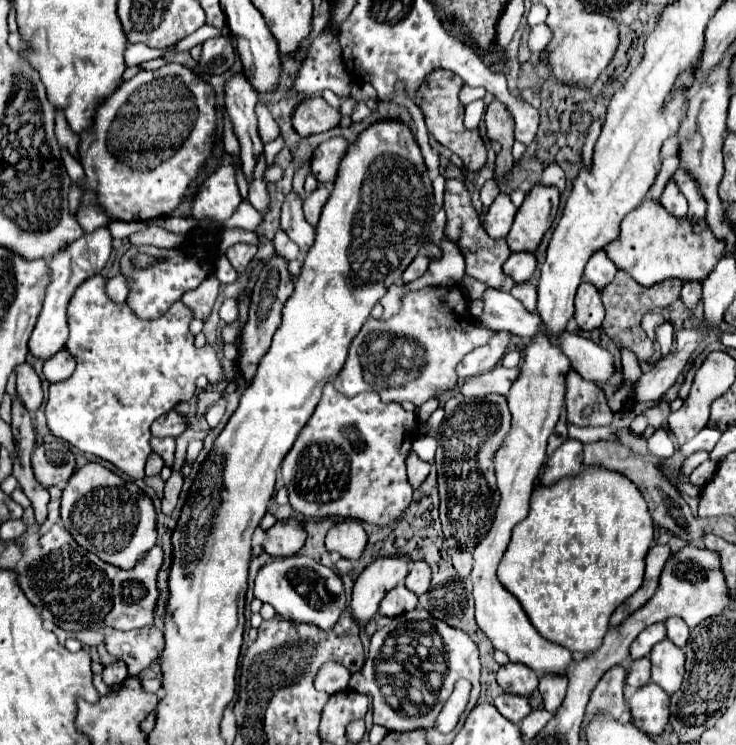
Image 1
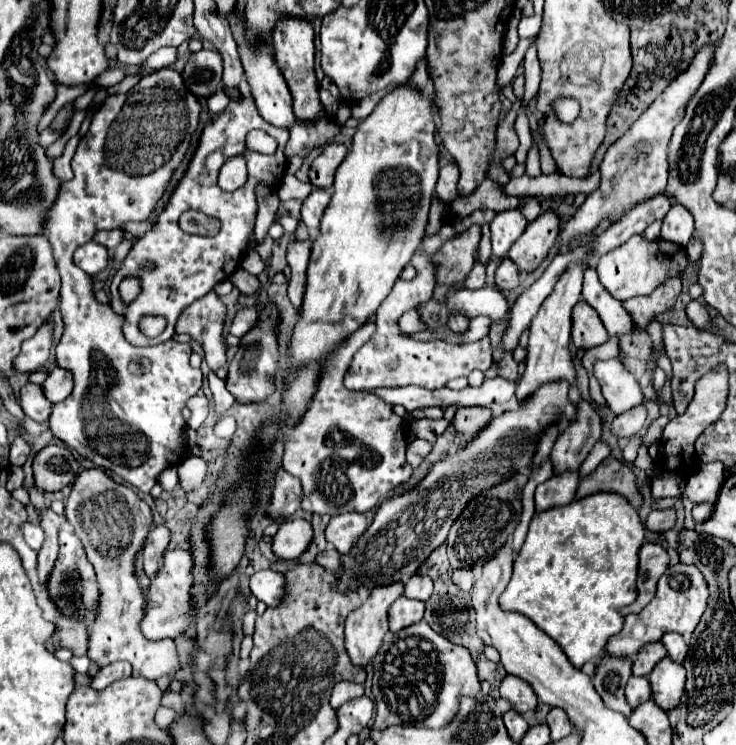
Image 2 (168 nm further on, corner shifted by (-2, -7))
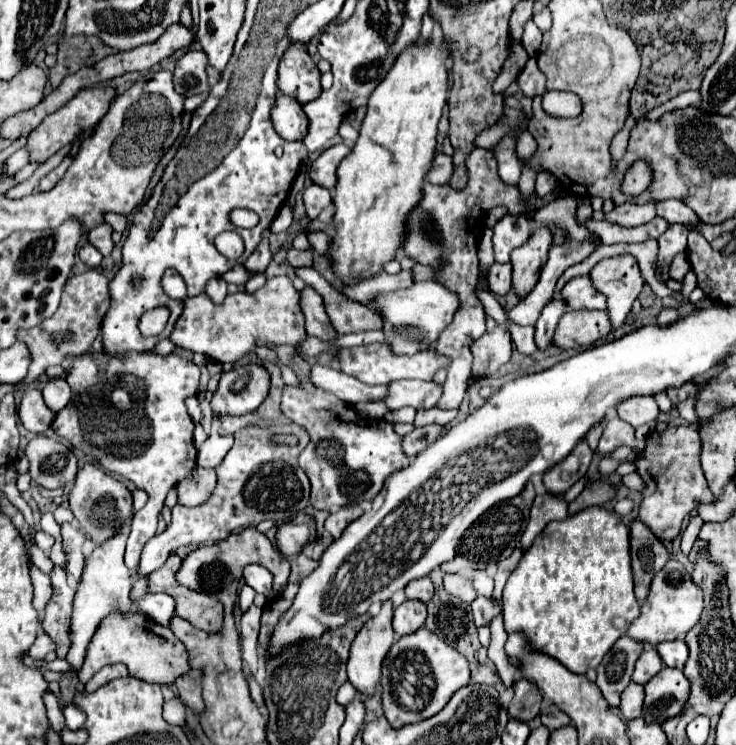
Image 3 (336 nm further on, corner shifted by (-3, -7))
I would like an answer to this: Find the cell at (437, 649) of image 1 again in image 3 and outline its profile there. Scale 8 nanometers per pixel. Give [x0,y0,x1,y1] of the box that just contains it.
[381,627,471,727]

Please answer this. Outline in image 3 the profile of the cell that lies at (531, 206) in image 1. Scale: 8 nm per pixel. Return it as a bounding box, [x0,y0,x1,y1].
[511,227,553,297]

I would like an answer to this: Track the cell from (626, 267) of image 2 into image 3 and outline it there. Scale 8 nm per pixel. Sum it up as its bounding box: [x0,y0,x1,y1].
[591,255,645,329]

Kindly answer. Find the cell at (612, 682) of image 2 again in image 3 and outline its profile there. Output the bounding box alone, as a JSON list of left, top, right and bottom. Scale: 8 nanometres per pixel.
[595,635,643,709]

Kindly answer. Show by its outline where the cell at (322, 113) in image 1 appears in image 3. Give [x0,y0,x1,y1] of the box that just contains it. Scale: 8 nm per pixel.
[277,41,321,105]

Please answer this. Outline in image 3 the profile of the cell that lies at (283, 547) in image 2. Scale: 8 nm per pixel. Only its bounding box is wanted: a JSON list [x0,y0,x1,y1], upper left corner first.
[277,515,315,557]

